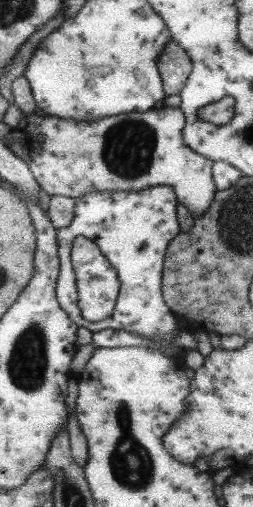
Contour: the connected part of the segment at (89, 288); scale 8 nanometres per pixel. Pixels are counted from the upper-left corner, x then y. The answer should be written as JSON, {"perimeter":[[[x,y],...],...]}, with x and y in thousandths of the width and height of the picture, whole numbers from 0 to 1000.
{"perimeter":[[[300,465],[281,487],[281,523],[300,540],[308,606],[320,623],[360,635],[391,635],[443,619],[474,574],[474,552],[447,523],[395,489],[336,465]]]}

